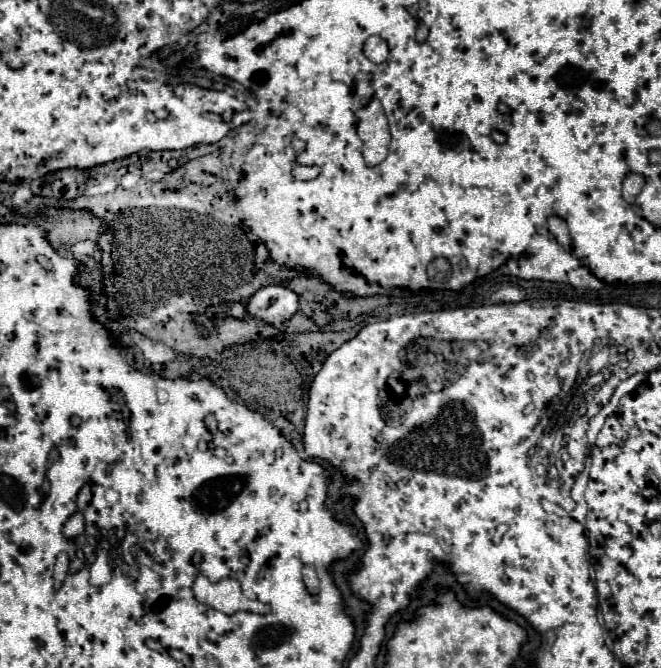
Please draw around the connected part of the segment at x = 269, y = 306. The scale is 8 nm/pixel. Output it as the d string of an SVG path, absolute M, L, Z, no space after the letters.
M265 285L265 289L259 289L249 305L223 305L217 309L207 308L207 312L215 313L219 317L231 315L237 319L245 317L257 317L265 323L283 323L291 319L299 309L299 297L295 291L291 291L285 285Z

